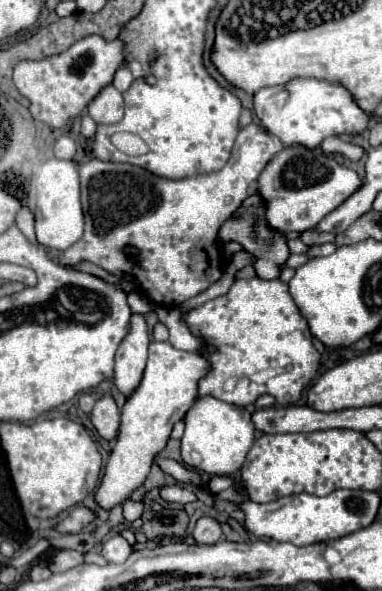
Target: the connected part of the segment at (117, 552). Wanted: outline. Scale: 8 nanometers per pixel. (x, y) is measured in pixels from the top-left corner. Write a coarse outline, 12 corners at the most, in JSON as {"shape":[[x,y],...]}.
{"shape":[[122,536],[102,546],[102,556],[112,564],[126,562],[132,546]]}

